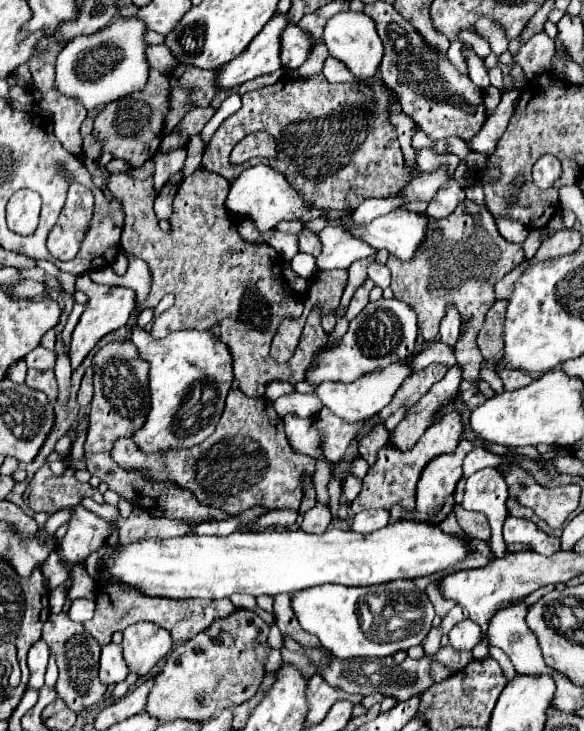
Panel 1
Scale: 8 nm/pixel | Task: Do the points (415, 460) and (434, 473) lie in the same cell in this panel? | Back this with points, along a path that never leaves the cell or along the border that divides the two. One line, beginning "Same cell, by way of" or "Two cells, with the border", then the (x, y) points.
Two cells, with the border (389, 512), (396, 505), (409, 512), (414, 512), (418, 509), (416, 491), (422, 471), (436, 457), (453, 453), (461, 439)

